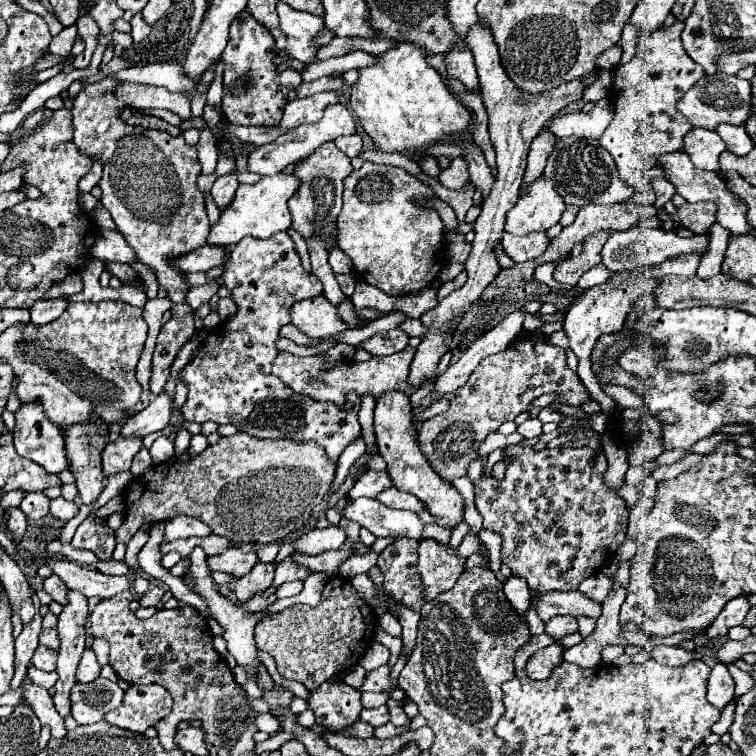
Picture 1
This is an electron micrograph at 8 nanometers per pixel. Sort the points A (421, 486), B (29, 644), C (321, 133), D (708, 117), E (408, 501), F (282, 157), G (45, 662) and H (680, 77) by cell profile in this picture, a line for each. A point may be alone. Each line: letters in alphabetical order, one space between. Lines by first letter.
A
B
C F
D
E
G
H

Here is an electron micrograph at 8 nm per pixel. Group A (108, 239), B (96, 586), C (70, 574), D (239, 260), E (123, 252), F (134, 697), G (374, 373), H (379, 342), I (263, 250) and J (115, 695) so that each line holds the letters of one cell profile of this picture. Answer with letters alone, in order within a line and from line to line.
A E
B C
D I
F
G
H
J

